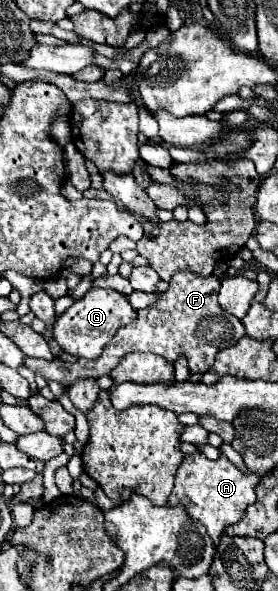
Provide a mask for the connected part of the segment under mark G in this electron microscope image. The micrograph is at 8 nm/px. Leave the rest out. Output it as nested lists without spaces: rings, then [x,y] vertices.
[[[90,289],[80,301],[74,301],[74,305],[64,311],[56,323],[54,323],[54,341],[70,355],[96,359],[104,345],[114,337],[114,331],[120,327],[136,321],[136,309],[130,305],[128,297],[124,293],[118,293],[114,289]]]

